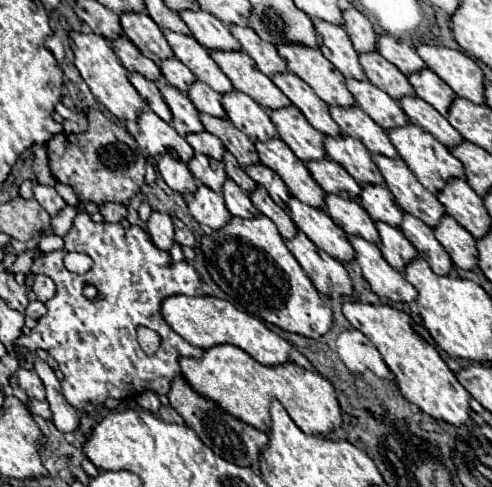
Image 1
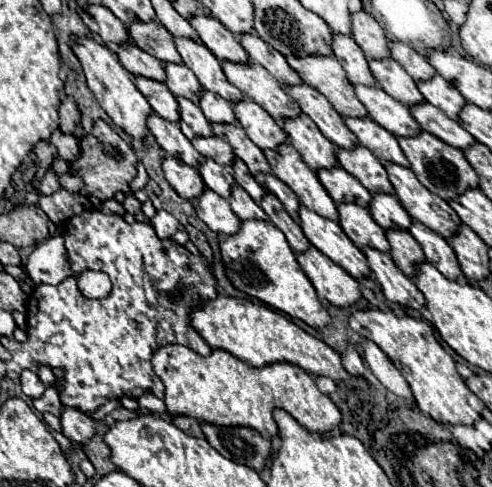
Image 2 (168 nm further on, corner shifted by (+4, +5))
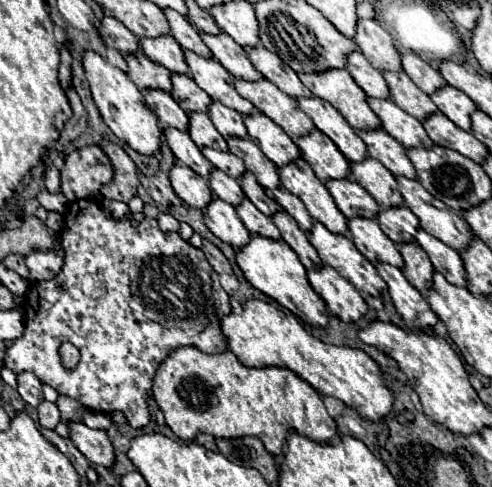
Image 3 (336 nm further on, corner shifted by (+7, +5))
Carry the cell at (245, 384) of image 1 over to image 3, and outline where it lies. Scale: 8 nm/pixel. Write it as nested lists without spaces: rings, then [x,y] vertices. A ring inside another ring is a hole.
[[[196,347],[176,349],[158,367],[156,377],[154,377],[154,385],[152,385],[152,397],[154,397],[156,405],[160,407],[160,411],[164,413],[168,427],[182,441],[194,441],[198,433],[210,433],[214,437],[224,437],[224,439],[252,435],[264,443],[268,453],[280,455],[286,445],[286,437],[292,431],[302,433],[312,441],[330,441],[336,435],[336,421],[326,413],[326,407],[324,407],[320,395],[306,381],[302,381],[290,369],[280,369],[280,367],[250,369],[250,367],[244,367],[230,349],[216,353],[216,355],[204,353]]]

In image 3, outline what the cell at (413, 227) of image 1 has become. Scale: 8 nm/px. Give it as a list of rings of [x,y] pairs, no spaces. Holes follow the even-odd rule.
[[[422,229],[418,231],[416,241],[428,253],[434,269],[438,273],[442,273],[448,283],[458,285],[458,287],[466,287],[466,283],[468,283],[466,281],[466,271],[464,271],[464,263],[462,263],[462,257],[460,257],[458,251],[444,245],[440,239],[432,237],[430,233],[426,233]]]

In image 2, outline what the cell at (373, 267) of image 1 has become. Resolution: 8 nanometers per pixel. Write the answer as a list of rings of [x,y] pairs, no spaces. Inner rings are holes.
[[[365,247],[363,255],[365,255],[369,269],[373,271],[377,283],[381,285],[383,295],[389,301],[395,301],[395,303],[401,303],[401,305],[413,307],[413,309],[421,309],[425,305],[423,293],[415,287],[415,283],[409,277],[405,277],[395,267],[389,253],[383,253],[373,247]]]

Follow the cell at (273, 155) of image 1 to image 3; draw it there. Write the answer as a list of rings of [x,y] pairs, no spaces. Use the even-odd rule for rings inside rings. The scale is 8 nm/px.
[[[296,159],[286,167],[278,169],[282,185],[300,201],[306,205],[308,213],[322,223],[326,229],[332,229],[332,233],[350,235],[346,217],[340,213],[336,203],[332,201],[332,195],[328,193],[326,185],[312,173],[312,167],[306,165],[304,159]]]

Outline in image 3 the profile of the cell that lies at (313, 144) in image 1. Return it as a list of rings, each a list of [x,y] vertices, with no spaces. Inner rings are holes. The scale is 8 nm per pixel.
[[[318,129],[296,141],[302,159],[314,169],[316,177],[324,183],[330,179],[348,179],[350,161],[332,145],[330,137],[324,137]]]

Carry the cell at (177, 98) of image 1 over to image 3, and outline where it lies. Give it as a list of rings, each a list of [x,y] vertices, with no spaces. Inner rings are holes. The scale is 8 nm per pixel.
[[[192,113],[190,115],[190,129],[188,129],[192,141],[198,147],[212,147],[220,151],[228,151],[226,139],[216,131],[210,117],[206,113]]]

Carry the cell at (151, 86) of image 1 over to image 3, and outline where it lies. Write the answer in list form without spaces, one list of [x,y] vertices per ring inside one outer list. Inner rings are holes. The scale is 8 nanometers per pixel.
[[[146,89],[142,91],[142,95],[164,127],[176,127],[180,131],[188,129],[188,113],[172,99],[170,93],[158,89]]]

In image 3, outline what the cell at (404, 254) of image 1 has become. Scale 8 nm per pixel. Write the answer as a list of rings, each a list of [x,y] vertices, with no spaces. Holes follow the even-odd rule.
[[[400,243],[398,251],[402,253],[402,257],[406,261],[406,267],[404,267],[406,279],[420,293],[426,293],[432,287],[432,275],[434,275],[434,267],[432,267],[428,255],[416,243]]]

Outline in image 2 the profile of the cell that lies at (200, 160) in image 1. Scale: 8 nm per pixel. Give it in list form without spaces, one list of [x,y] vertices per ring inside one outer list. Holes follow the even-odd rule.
[[[201,159],[197,171],[199,171],[201,179],[205,181],[205,185],[207,185],[211,191],[219,193],[219,195],[225,197],[225,199],[229,197],[231,185],[235,183],[235,179],[233,179],[233,169],[231,169],[229,165],[219,165],[219,163],[215,163],[213,159]]]

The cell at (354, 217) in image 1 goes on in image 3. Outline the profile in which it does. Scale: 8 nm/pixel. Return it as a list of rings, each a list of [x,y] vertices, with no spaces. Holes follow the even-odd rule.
[[[354,217],[348,221],[352,241],[368,257],[372,263],[390,263],[400,269],[404,269],[404,259],[396,247],[394,241],[390,241],[384,231],[380,229],[378,221],[374,219],[364,219],[364,217]]]

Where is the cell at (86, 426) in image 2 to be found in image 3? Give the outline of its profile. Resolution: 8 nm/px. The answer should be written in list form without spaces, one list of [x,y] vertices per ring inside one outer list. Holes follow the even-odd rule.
[[[70,423],[70,439],[72,443],[80,449],[80,453],[96,463],[96,465],[104,465],[104,467],[112,467],[114,465],[114,447],[106,435],[106,431],[98,431],[98,429],[90,429],[84,423]]]

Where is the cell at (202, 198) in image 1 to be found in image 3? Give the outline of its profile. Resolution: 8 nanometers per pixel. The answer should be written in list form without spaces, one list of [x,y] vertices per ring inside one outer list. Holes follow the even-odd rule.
[[[214,197],[210,201],[204,209],[204,223],[220,241],[232,245],[234,249],[242,249],[250,241],[250,231],[240,221],[236,209],[222,199]]]

